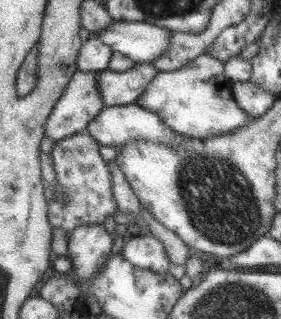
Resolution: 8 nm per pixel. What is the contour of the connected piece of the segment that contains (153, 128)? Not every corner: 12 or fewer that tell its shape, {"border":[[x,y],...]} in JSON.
{"border":[[104,106],[86,125],[101,146],[180,145],[184,135],[144,107]]}

